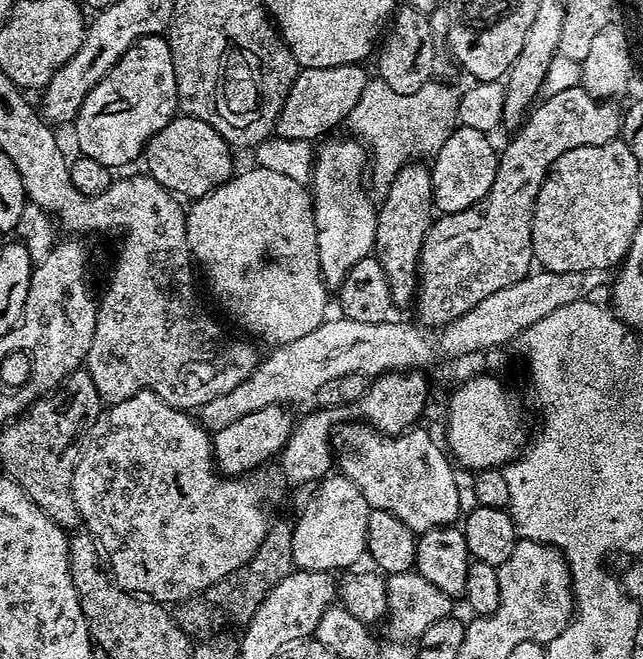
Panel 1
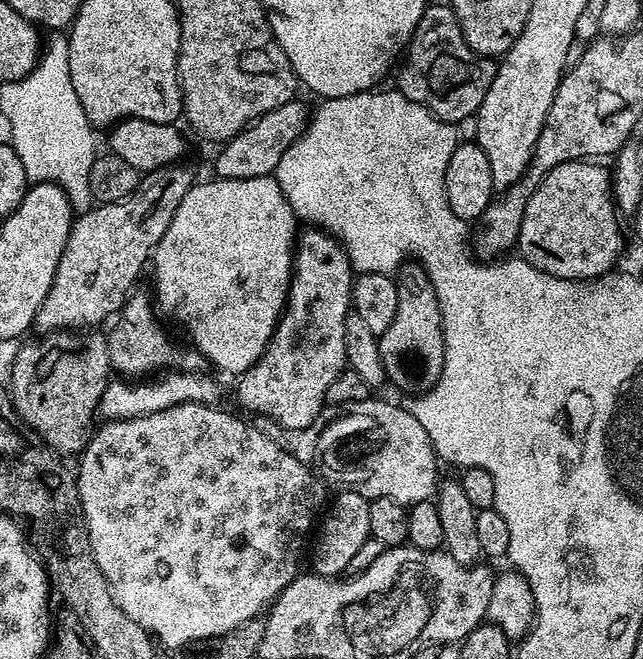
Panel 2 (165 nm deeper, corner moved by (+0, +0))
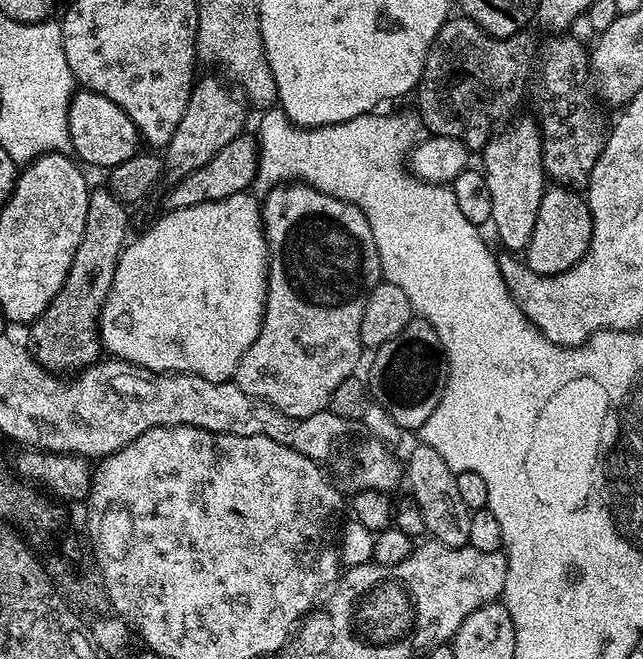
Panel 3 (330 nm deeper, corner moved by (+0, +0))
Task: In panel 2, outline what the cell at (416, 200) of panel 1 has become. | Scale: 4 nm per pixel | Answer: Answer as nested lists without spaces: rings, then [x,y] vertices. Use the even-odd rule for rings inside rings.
[[[417,262],[405,263],[399,269],[395,282],[398,290],[398,314],[394,314],[394,322],[390,322],[390,330],[384,332],[383,339],[396,345],[392,352],[381,351],[384,374],[389,385],[392,383],[404,392],[428,392],[434,385],[441,383],[444,352],[446,356],[443,314],[440,313],[438,294],[435,293],[426,270]]]

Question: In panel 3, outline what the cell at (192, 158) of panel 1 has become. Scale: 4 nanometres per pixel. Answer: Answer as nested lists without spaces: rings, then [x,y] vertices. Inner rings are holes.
[[[73,91],[68,107],[68,129],[72,139],[71,151],[85,165],[93,164],[96,168],[104,168],[103,170],[111,170],[137,155],[139,148],[136,147],[142,144],[142,137],[132,119],[110,98],[97,92]]]

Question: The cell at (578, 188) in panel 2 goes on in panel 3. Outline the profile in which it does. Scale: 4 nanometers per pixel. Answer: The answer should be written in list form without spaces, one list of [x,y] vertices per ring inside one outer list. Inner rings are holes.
[[[552,187],[545,191],[538,206],[538,222],[534,222],[534,234],[530,234],[526,249],[529,270],[543,276],[554,276],[567,268],[573,268],[584,256],[592,241],[592,215],[587,199],[571,187]]]

